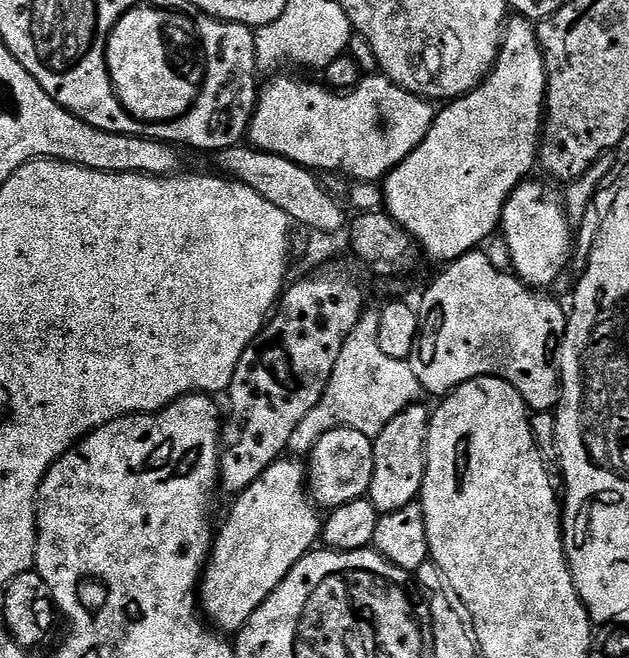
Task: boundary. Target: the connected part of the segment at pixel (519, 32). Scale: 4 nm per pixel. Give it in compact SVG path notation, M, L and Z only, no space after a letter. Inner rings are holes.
M516 14L505 23L504 39L500 42L500 53L496 59L496 64L492 67L492 71L484 80L483 84L479 84L473 92L459 97L451 102L445 103L444 108L435 113L432 118L432 125L426 134L426 138L398 165L392 172L389 172L382 181L384 189L384 208L389 216L395 218L404 229L412 235L412 239L416 241L421 253L425 257L428 256L432 260L444 260L443 262L451 262L457 260L459 256L465 256L467 252L477 251L493 235L492 231L500 228L500 219L504 213L506 202L512 197L512 191L519 184L525 183L529 179L528 176L538 164L538 153L540 150L540 137L542 135L542 125L546 115L546 97L548 94L548 79L546 78L546 66L544 65L544 55L540 49L540 40L536 37L536 24L527 20L525 16Z

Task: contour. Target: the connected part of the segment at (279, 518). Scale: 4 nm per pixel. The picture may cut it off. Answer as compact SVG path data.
M299 459L275 460L249 488L233 500L236 501L233 502L224 525L221 528L219 525L215 533L212 555L204 567L202 583L198 589L198 604L203 615L224 634L239 633L247 625L254 610L258 610L258 606L266 602L268 595L281 584L286 574L290 574L292 567L317 547L322 536L322 516L317 505L310 499L308 473Z

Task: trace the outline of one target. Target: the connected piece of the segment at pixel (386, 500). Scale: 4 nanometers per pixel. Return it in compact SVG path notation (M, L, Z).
M417 402L412 404L406 410L402 410L402 414L398 414L398 418L386 425L386 430L382 430L382 434L378 434L372 441L372 449L374 450L374 478L370 478L370 486L368 487L367 499L380 513L393 512L394 510L402 510L402 506L410 506L417 503L420 487L424 481L424 467L428 461L426 455L428 451L428 421L430 419L429 409L423 408L423 403Z

